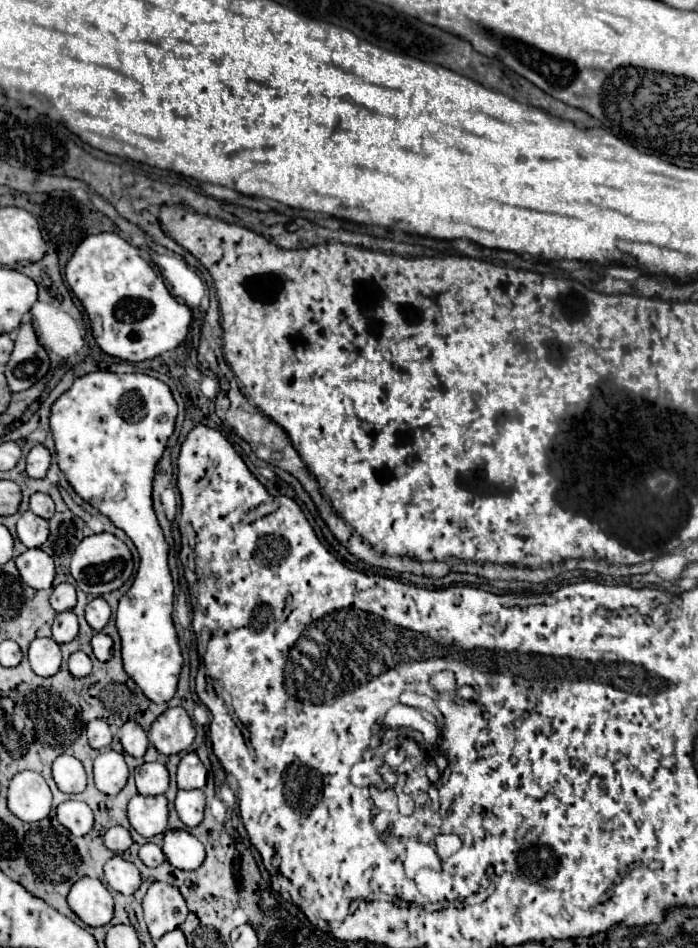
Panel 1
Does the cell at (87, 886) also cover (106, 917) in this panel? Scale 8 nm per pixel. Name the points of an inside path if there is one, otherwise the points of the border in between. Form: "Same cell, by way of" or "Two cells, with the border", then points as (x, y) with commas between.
Same cell, by way of (91, 903)

